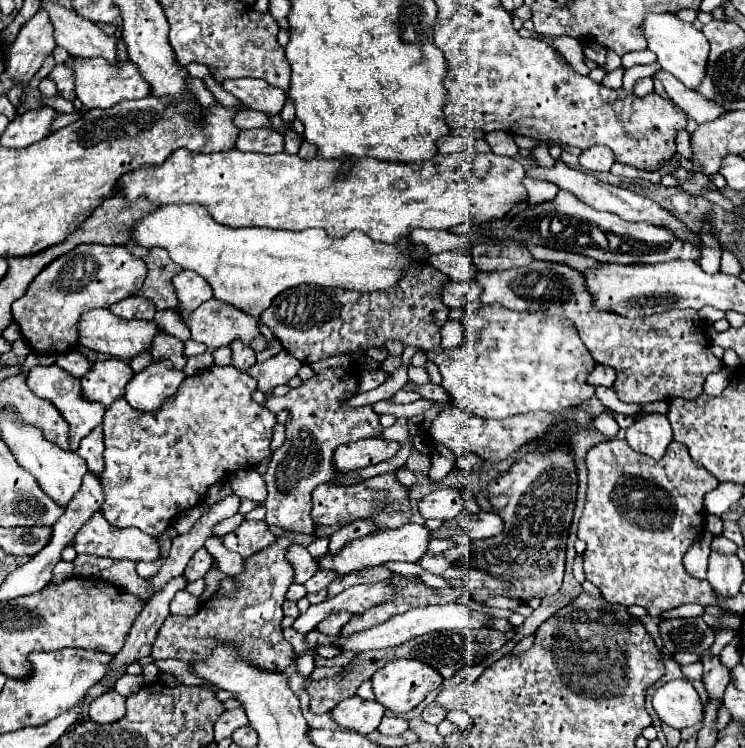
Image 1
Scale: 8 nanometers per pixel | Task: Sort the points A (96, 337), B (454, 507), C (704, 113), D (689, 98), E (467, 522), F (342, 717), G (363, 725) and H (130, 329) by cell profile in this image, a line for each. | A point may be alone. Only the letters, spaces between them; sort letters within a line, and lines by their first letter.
A H
B
C D
E
F G

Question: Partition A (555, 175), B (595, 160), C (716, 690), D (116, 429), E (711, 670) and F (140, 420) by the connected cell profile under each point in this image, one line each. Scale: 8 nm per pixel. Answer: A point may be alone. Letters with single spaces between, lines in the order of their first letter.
A
B
C E
D F

